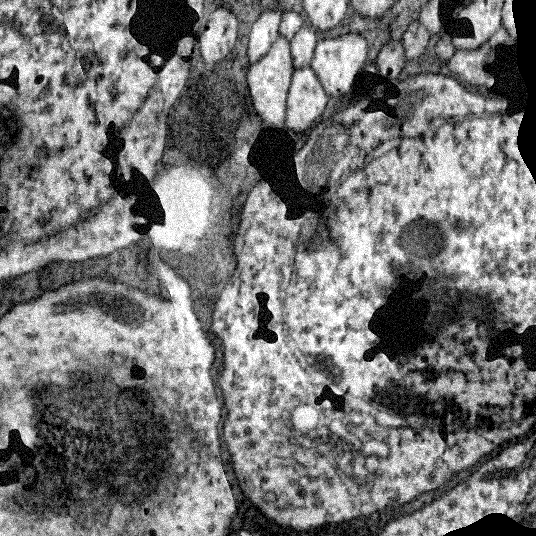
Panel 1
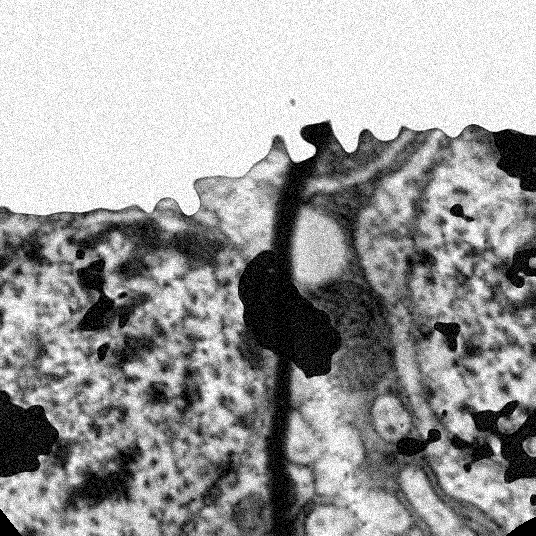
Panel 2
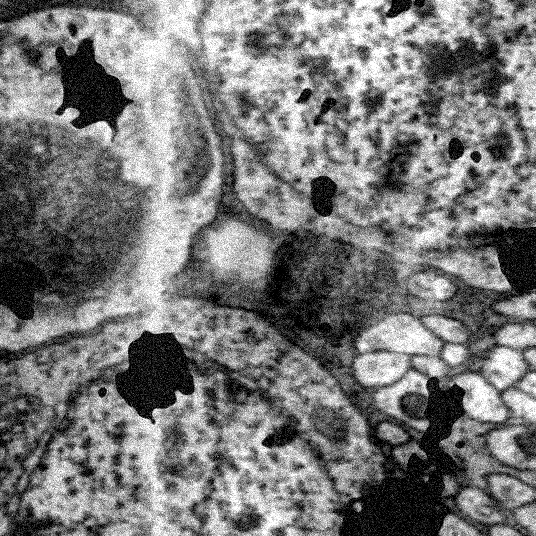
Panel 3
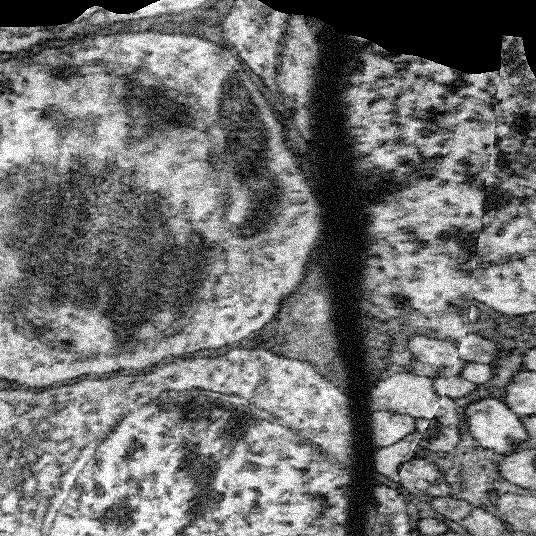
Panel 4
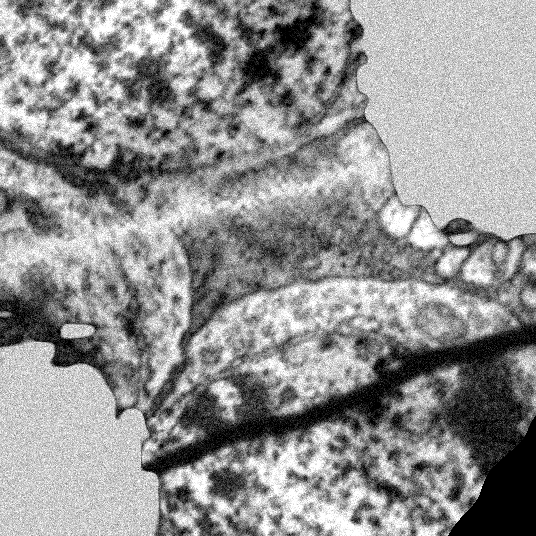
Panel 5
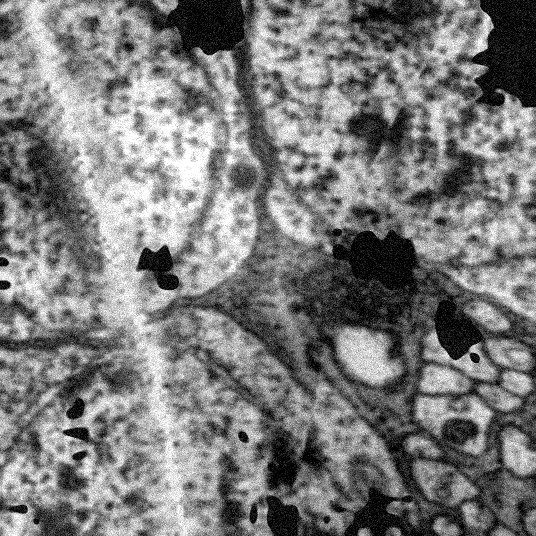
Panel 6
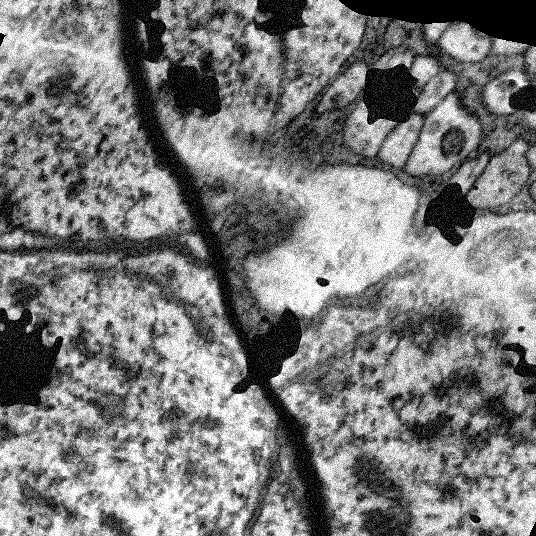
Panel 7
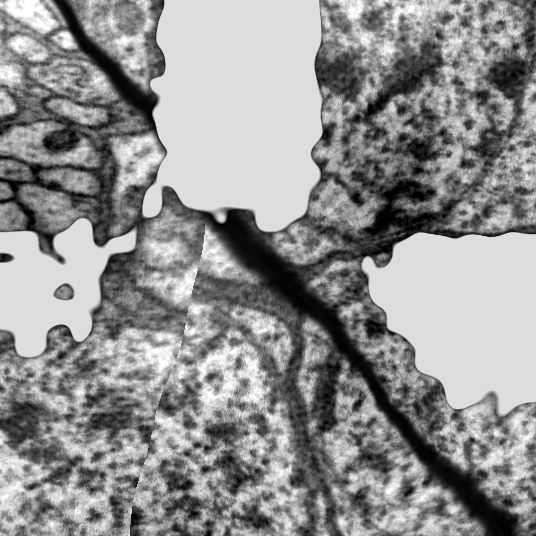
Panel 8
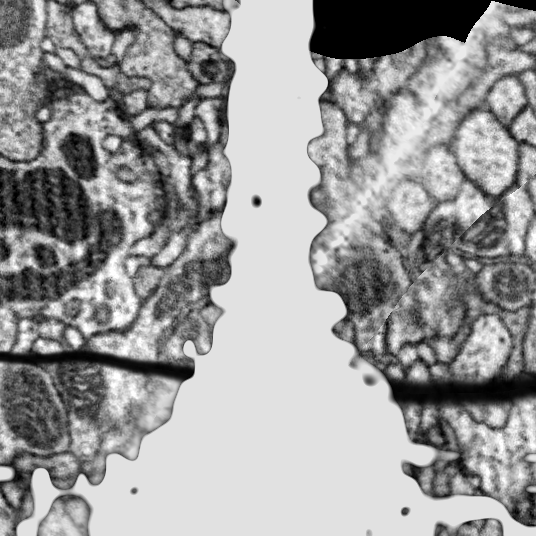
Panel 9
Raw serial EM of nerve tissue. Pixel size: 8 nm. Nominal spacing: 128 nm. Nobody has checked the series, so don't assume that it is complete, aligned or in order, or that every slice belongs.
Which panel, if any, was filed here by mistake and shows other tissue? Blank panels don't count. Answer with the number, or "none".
9

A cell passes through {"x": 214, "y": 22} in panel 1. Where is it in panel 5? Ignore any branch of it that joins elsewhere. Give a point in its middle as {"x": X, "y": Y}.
{"x": 361, "y": 140}

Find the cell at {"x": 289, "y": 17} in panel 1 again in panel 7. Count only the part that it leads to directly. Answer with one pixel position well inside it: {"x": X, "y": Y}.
{"x": 425, "y": 67}

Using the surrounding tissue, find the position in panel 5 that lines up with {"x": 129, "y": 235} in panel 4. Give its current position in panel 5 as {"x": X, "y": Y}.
{"x": 40, "y": 311}

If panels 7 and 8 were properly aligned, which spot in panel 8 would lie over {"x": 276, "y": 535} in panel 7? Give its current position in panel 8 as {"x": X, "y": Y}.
{"x": 493, "y": 211}

